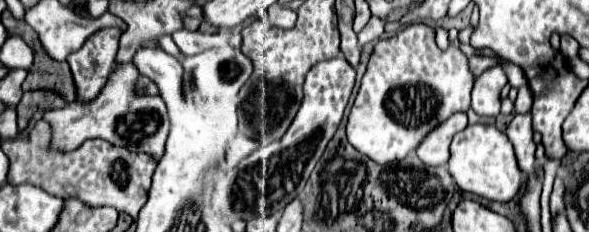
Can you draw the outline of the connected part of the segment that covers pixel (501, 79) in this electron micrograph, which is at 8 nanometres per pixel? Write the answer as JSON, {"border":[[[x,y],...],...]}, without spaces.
{"border":[[[500,66],[489,68],[475,80],[471,108],[479,116],[497,116],[499,114],[499,94],[507,84],[507,76]]]}

